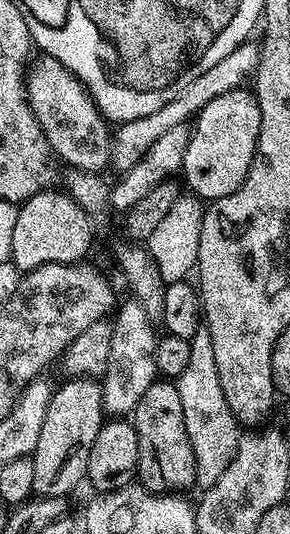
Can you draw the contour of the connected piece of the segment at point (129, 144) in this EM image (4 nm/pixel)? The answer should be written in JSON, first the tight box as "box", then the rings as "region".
{"box":[114,40,259,168],"region":[[[252,40],[246,41],[238,48],[234,48],[234,52],[230,52],[230,56],[218,60],[218,64],[214,64],[214,68],[202,72],[202,76],[197,76],[192,83],[186,84],[186,88],[182,92],[178,92],[178,96],[174,96],[174,100],[170,100],[170,104],[162,104],[162,108],[158,108],[158,112],[150,112],[150,116],[138,116],[138,120],[123,123],[114,134],[115,161],[117,163],[120,161],[121,167],[124,168],[134,165],[148,151],[150,144],[154,144],[154,140],[158,140],[158,136],[162,136],[168,129],[174,128],[174,124],[185,124],[189,120],[195,119],[200,110],[206,108],[206,104],[210,104],[210,100],[222,96],[222,92],[241,89],[247,83],[244,81],[247,78],[249,81],[255,75],[259,62],[259,45]]]}

